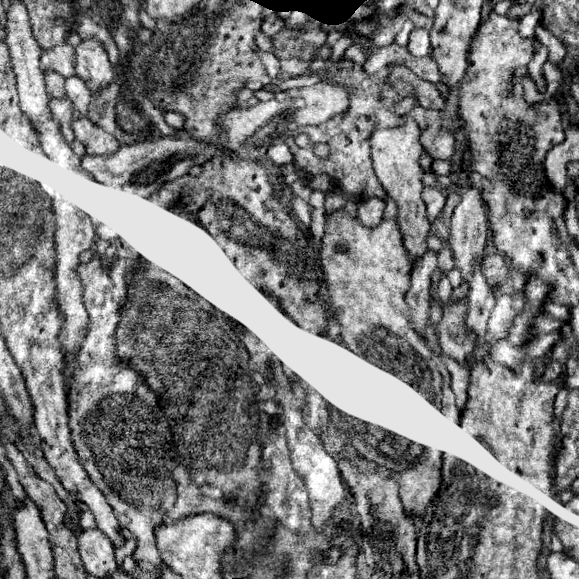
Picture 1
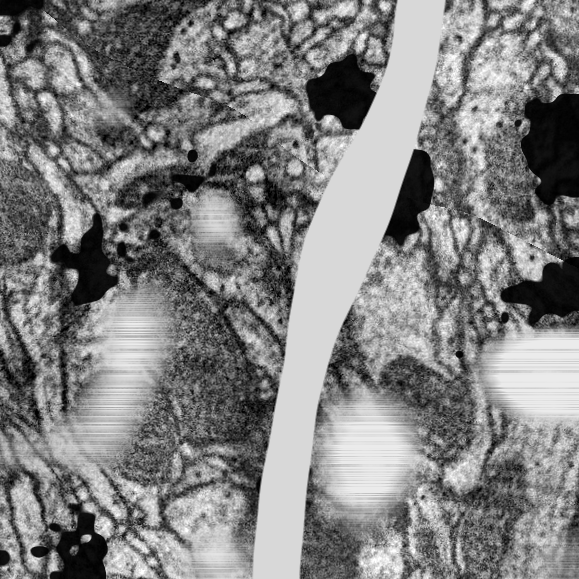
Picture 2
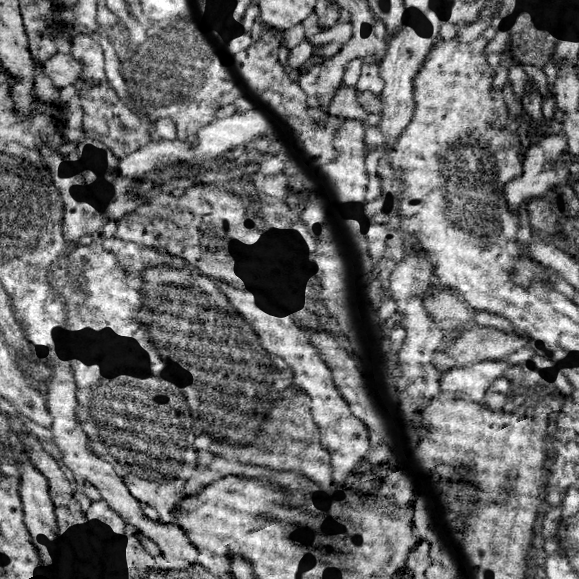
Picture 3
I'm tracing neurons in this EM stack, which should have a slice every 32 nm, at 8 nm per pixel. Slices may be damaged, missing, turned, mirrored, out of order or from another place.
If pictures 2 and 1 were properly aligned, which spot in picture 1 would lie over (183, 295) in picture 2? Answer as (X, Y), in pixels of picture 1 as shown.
(182, 307)

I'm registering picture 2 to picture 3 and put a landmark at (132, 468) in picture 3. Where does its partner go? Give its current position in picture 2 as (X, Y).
(119, 469)

